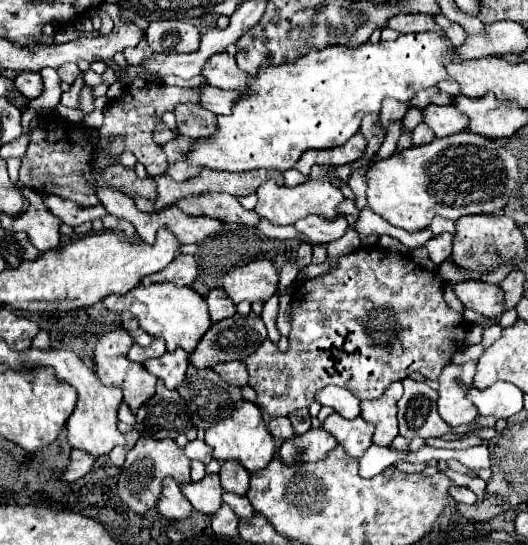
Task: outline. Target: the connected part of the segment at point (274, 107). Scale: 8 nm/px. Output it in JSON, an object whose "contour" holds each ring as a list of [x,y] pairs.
{"contour":[[[409,33],[399,35],[393,41],[363,43],[355,49],[343,45],[331,45],[319,51],[311,51],[295,65],[261,67],[249,81],[245,97],[233,107],[231,115],[217,115],[219,131],[205,143],[195,145],[187,155],[191,165],[201,165],[221,171],[249,171],[249,169],[293,169],[299,157],[309,149],[333,149],[341,147],[353,137],[365,115],[379,115],[381,101],[385,97],[407,103],[419,91],[437,87],[439,81],[449,81],[447,65],[455,59],[453,43],[439,33]]]}

